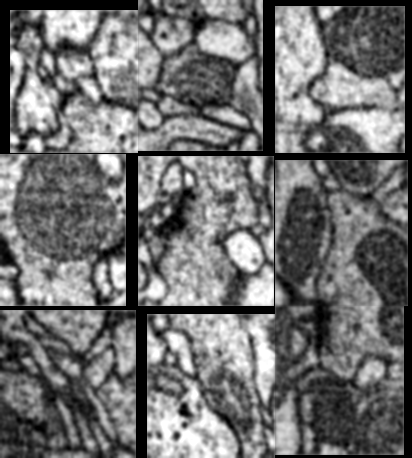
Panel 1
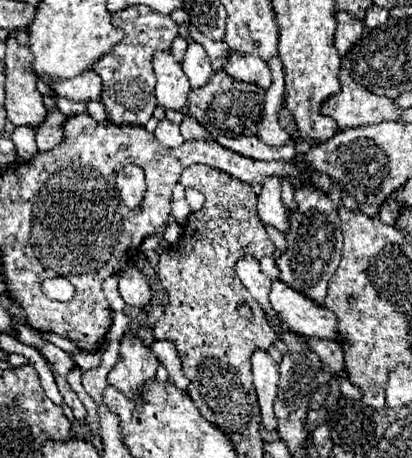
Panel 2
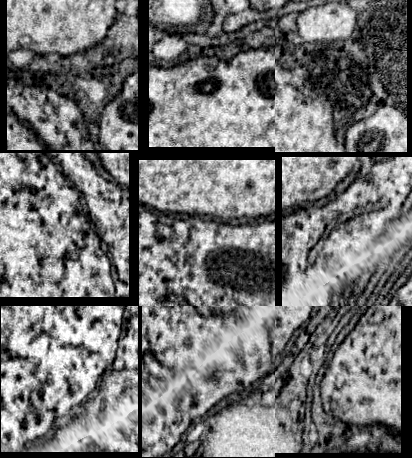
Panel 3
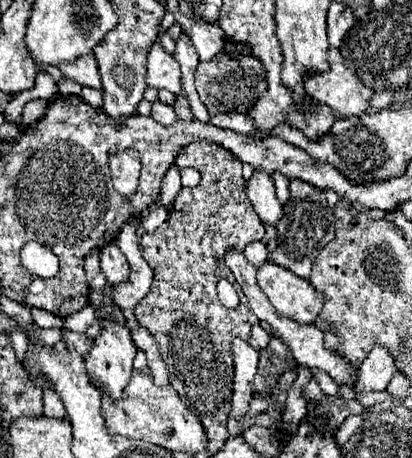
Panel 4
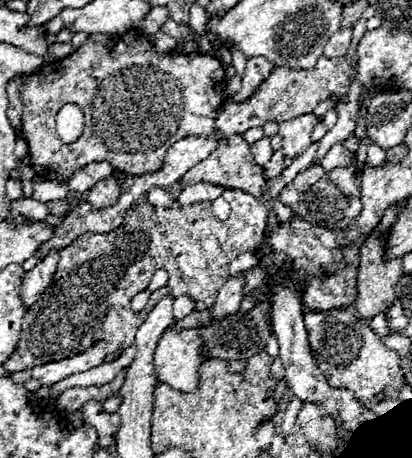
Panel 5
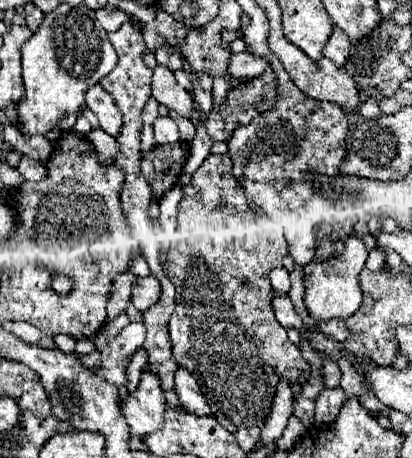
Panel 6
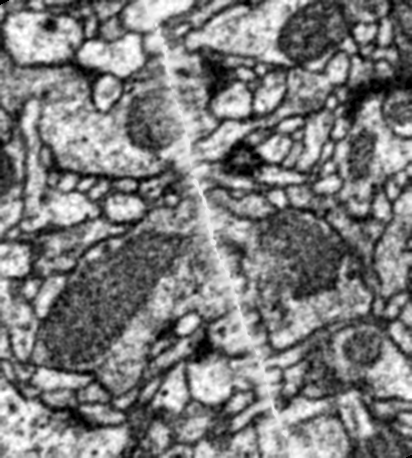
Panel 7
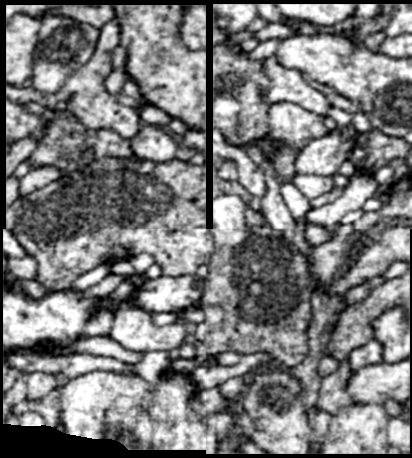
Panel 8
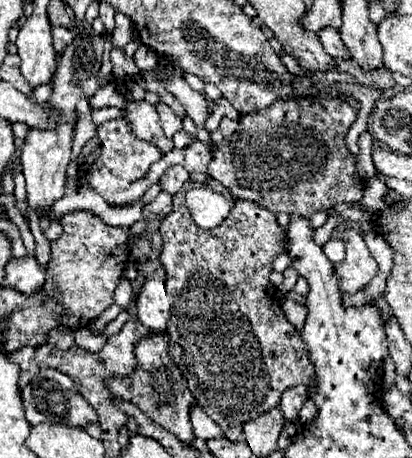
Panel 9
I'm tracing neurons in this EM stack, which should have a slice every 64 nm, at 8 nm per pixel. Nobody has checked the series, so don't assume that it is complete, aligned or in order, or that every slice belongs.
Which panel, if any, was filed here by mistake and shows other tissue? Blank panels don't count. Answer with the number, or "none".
3

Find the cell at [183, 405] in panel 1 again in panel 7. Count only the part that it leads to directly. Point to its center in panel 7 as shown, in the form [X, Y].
[18, 317]

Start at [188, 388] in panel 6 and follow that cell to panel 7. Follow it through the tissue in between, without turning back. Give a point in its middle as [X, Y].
[53, 286]

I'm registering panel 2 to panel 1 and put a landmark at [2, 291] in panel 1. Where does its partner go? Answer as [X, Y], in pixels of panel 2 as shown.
[14, 307]

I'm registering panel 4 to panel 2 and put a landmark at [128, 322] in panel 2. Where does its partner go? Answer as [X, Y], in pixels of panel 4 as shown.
[108, 298]

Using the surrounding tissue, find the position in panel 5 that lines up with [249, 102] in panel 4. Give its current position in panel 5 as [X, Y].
[314, 221]

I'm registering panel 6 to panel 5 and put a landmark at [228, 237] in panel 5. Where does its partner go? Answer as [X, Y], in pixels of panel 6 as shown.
[226, 202]

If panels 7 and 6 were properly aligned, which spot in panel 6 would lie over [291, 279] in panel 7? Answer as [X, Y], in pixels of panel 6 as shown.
[289, 175]

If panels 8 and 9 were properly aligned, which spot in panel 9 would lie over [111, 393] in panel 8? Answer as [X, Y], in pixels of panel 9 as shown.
[411, 283]

